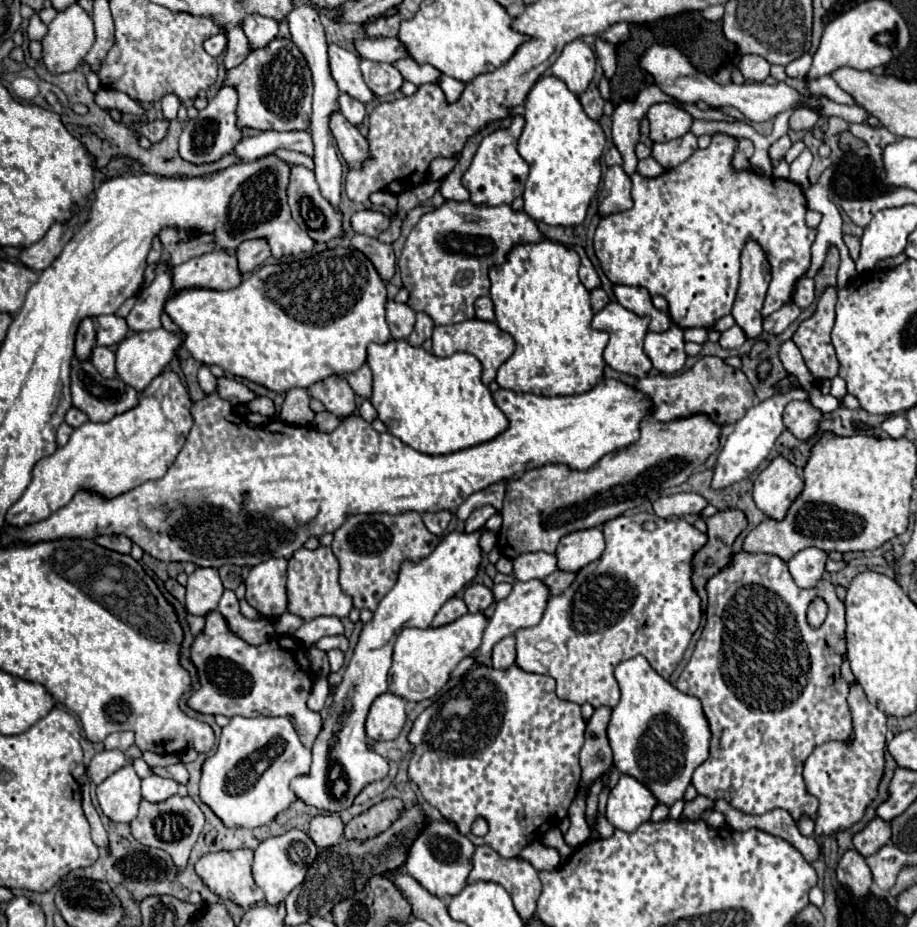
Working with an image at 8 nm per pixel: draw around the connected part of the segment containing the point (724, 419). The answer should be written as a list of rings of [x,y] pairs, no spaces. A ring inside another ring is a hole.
[[[700,357],[694,367],[680,375],[656,375],[638,379],[636,389],[646,393],[656,411],[652,419],[656,421],[674,421],[682,417],[692,417],[698,413],[708,415],[718,425],[732,425],[754,405],[754,387],[740,369],[734,369],[724,363],[720,357]]]

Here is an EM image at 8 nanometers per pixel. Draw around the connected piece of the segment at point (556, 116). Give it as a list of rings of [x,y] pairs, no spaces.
[[[556,77],[536,81],[526,97],[524,119],[526,125],[518,141],[518,153],[530,165],[524,211],[546,225],[580,225],[602,179],[600,157],[606,145],[602,127],[584,113],[578,97]]]

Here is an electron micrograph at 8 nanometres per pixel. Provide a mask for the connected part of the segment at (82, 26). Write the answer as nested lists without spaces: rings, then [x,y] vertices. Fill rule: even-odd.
[[[74,3],[66,11],[60,11],[56,19],[48,25],[48,33],[42,39],[42,63],[52,75],[74,71],[90,51],[92,43],[94,43],[94,23],[88,17],[88,13],[78,3]]]

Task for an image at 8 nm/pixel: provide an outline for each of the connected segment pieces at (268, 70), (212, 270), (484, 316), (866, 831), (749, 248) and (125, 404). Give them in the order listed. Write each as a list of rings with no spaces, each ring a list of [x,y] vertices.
[[[274,39],[266,47],[250,51],[250,55],[236,67],[226,71],[224,85],[234,87],[238,93],[238,127],[240,129],[274,129],[274,131],[296,131],[296,129],[308,129],[310,127],[310,69],[304,59],[304,55],[298,51],[298,47],[290,39]]]
[[[214,249],[172,269],[170,295],[176,295],[178,291],[192,289],[192,287],[228,291],[240,285],[240,281],[242,275],[238,271],[234,251]]]
[[[480,297],[476,301],[476,317],[482,321],[494,321],[494,303],[490,297]]]
[[[876,817],[874,821],[870,821],[856,837],[854,837],[854,847],[862,857],[874,855],[880,847],[884,847],[890,839],[892,831],[890,831],[890,823],[882,821],[880,817]]]
[[[748,241],[742,251],[742,275],[732,317],[748,339],[762,335],[762,303],[770,283],[770,263],[754,241]]]
[[[78,361],[72,363],[72,401],[74,407],[84,411],[90,421],[94,423],[106,423],[112,417],[126,413],[138,405],[138,391],[130,385],[126,385],[122,379],[104,379],[96,367],[90,361]]]

